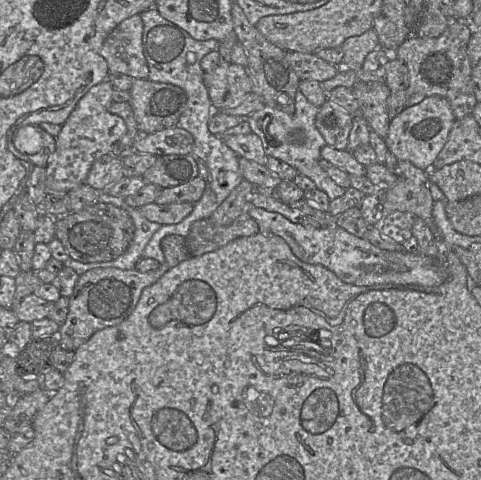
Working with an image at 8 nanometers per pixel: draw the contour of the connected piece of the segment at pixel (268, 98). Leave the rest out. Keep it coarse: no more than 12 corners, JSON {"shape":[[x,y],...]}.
{"shape":[[232,2],[252,93],[293,114],[300,79],[287,51]]}

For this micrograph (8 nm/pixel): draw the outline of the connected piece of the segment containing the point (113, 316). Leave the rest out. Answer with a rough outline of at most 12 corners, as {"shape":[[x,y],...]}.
{"shape":[[185,238],[161,240],[158,269],[82,274],[57,334],[75,351],[124,321],[142,291],[190,257]]}

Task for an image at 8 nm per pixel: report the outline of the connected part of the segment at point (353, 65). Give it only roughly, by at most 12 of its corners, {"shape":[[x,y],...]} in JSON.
{"shape":[[375,30],[347,38],[337,67],[357,71],[380,47]]}

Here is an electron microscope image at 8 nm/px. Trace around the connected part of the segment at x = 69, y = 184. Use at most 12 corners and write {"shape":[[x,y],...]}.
{"shape":[[108,79],[77,102],[45,167],[47,193],[86,183],[127,132]]}

